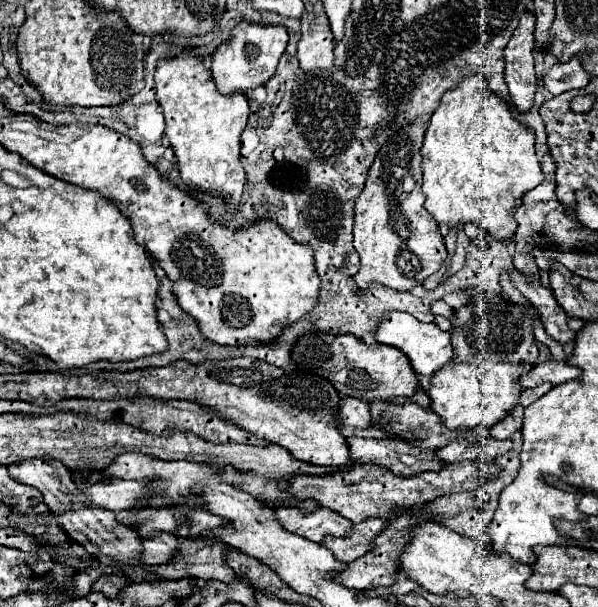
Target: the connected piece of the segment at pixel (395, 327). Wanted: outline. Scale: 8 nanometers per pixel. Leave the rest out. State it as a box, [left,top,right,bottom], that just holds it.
[375,311,453,377]

